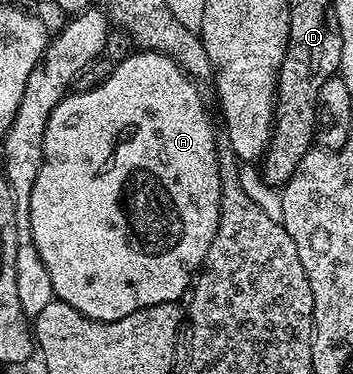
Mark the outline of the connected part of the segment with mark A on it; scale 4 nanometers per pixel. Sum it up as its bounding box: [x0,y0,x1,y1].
[31,52,221,322]

